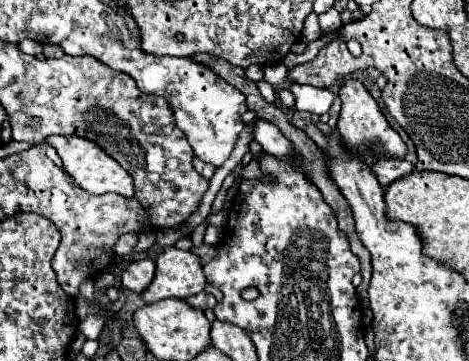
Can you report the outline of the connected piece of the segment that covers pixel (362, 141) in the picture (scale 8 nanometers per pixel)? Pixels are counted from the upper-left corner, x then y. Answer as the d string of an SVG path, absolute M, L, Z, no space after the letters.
M348 80L340 86L338 96L342 100L342 112L338 118L338 132L342 134L342 142L352 148L354 152L358 150L360 156L366 158L366 150L368 146L376 140L380 140L384 144L384 152L392 158L404 158L406 154L406 144L402 142L402 138L398 136L398 132L388 124L388 120L384 118L384 114L380 112L376 100L368 94L368 90L364 88L364 84L360 80Z

